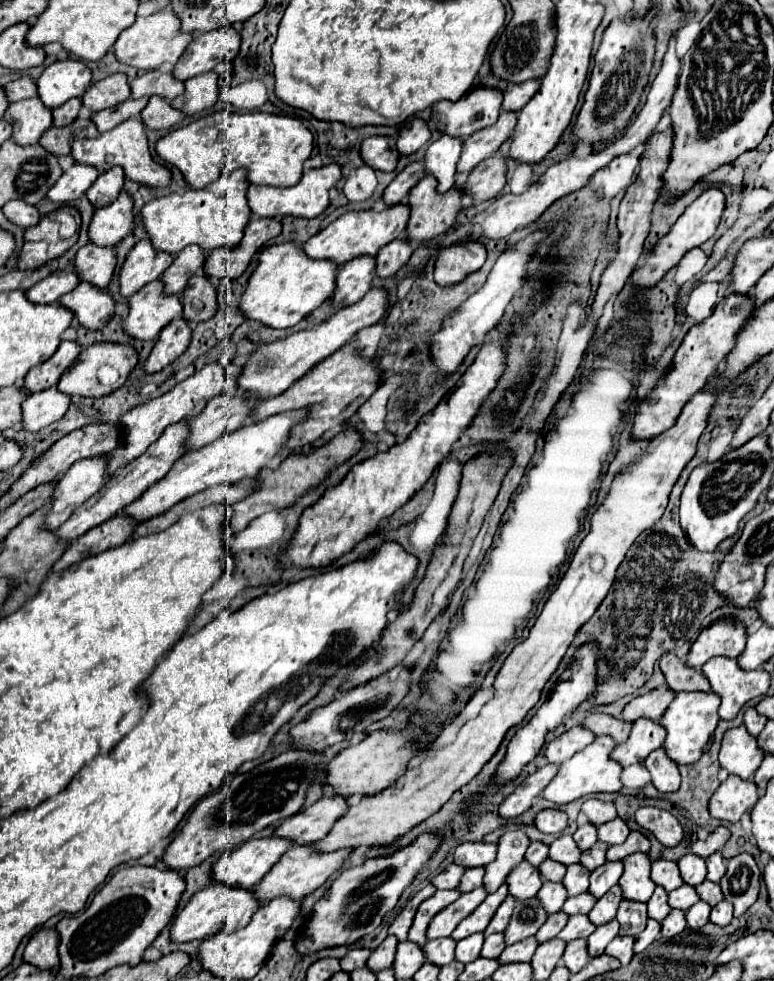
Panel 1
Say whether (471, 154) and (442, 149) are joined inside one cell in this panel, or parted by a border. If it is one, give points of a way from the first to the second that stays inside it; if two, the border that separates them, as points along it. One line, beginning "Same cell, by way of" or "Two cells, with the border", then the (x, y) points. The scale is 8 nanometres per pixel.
Two cells, with the border (456, 171), (456, 165), (459, 156), (461, 155), (463, 141)

